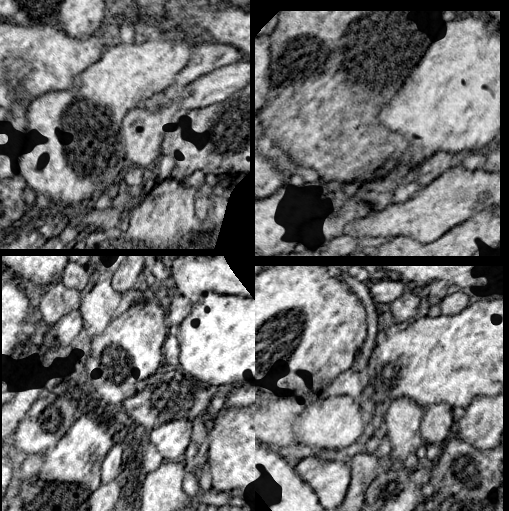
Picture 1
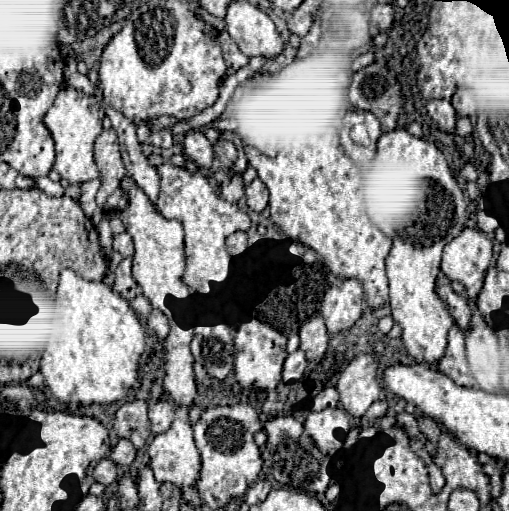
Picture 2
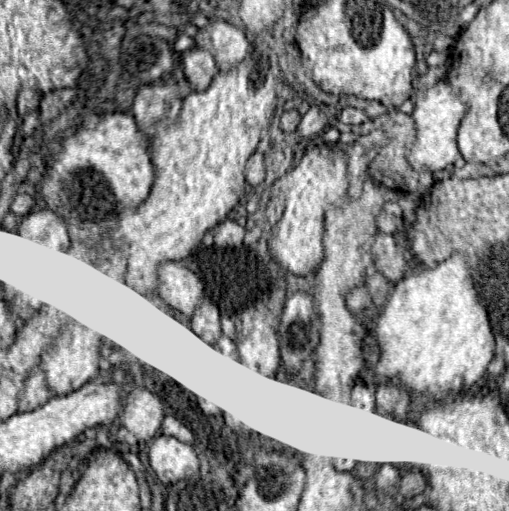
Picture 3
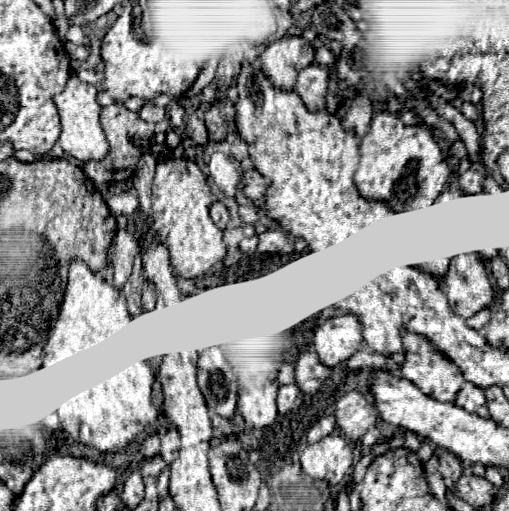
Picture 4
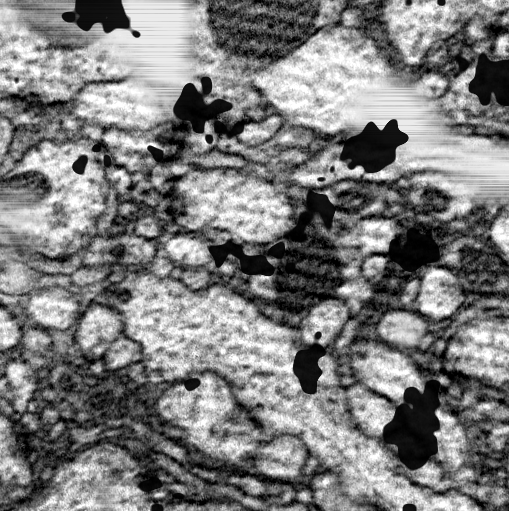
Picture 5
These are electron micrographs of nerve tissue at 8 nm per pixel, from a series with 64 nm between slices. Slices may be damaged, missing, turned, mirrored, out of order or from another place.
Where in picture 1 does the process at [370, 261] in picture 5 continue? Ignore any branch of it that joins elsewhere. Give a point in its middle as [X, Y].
[111, 465]

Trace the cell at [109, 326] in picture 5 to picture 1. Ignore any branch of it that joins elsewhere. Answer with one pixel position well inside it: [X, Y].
[402, 418]

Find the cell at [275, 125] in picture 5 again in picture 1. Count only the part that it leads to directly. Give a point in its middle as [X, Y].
[427, 170]

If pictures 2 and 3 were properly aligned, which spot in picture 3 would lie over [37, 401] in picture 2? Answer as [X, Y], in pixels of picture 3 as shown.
[493, 383]

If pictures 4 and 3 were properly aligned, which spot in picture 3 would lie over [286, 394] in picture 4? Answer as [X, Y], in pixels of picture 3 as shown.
[231, 350]

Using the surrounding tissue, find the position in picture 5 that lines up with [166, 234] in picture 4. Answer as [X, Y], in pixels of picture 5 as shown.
[242, 182]

